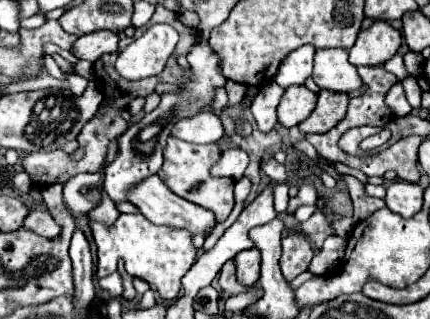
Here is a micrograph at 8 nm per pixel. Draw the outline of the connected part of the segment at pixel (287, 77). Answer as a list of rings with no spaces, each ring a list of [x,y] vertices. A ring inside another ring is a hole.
[[[303,45],[295,51],[291,51],[283,63],[277,69],[275,81],[281,87],[289,87],[289,85],[301,85],[313,69],[313,55],[315,55],[315,47],[313,45]]]

